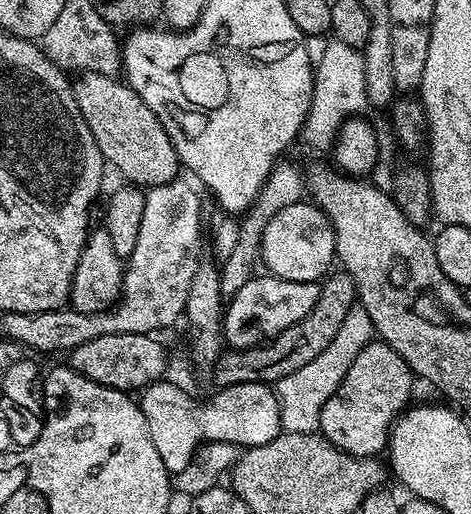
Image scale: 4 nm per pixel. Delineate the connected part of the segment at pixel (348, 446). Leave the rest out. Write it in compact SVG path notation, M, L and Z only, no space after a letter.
M380 339L367 343L367 347L355 355L355 363L347 367L347 375L343 375L343 383L339 383L335 395L323 403L320 432L334 447L351 457L377 457L384 454L393 422L410 404L413 381L415 375L399 351Z

